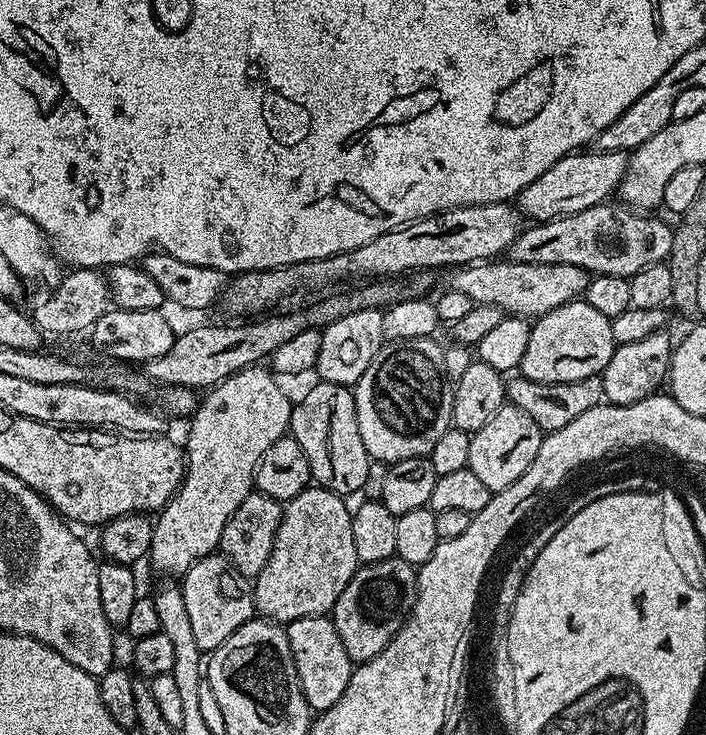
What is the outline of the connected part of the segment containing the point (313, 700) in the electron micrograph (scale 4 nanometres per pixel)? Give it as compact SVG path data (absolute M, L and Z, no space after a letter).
M303 616L286 625L290 654L294 654L294 666L298 670L298 682L313 713L325 712L346 694L346 686L352 677L354 661L346 654L342 638L328 616Z

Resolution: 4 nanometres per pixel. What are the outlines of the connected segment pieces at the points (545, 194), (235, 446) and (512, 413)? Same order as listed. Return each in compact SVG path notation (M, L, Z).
M580 150L554 162L554 166L550 166L542 178L534 178L534 182L530 182L530 186L526 186L515 197L514 204L532 222L557 220L559 216L578 214L605 203L611 197L608 195L611 192L613 195L619 189L627 169L628 156L623 152Z
M253 366L251 368L243 368L240 372L234 373L221 381L207 393L208 397L199 401L198 407L190 417L192 429L188 432L188 444L186 443L186 463L184 465L184 481L180 483L180 488L173 494L171 502L160 509L155 517L152 525L152 551L150 553L150 561L160 572L165 572L165 577L180 578L185 572L190 570L190 566L194 566L194 562L198 562L202 558L213 555L219 549L220 539L222 538L222 530L226 526L226 522L230 518L230 514L234 514L234 510L238 510L238 506L242 506L242 502L254 490L256 483L256 467L260 465L262 454L266 454L266 450L270 450L270 446L274 446L274 442L278 442L278 438L282 438L288 431L292 422L292 405L293 401L288 400L288 396L284 393L284 388L279 384L281 381L267 367Z
M510 403L504 405L482 426L482 430L471 433L472 441L470 442L470 458L468 466L474 470L474 474L480 481L485 484L490 491L501 492L510 486L510 482L522 478L526 466L534 462L538 454L538 446L542 446L546 433L526 414L526 410L518 410L518 406Z

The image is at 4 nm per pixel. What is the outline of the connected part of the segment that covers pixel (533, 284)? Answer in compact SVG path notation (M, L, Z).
M493 258L487 262L460 266L449 276L452 277L446 282L447 287L466 294L466 298L470 298L473 305L498 306L498 310L509 316L525 318L545 316L558 306L581 299L590 279L585 268L578 266L514 264L507 258Z

